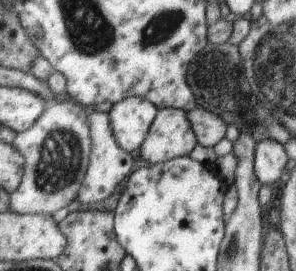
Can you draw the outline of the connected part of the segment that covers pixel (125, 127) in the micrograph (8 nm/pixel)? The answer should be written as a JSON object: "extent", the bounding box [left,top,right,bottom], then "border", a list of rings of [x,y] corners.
{"extent":[106,96,158,153],"border":[[[128,96],[112,104],[106,114],[115,142],[130,153],[143,145],[151,123],[158,115],[158,108],[146,98]]]}

